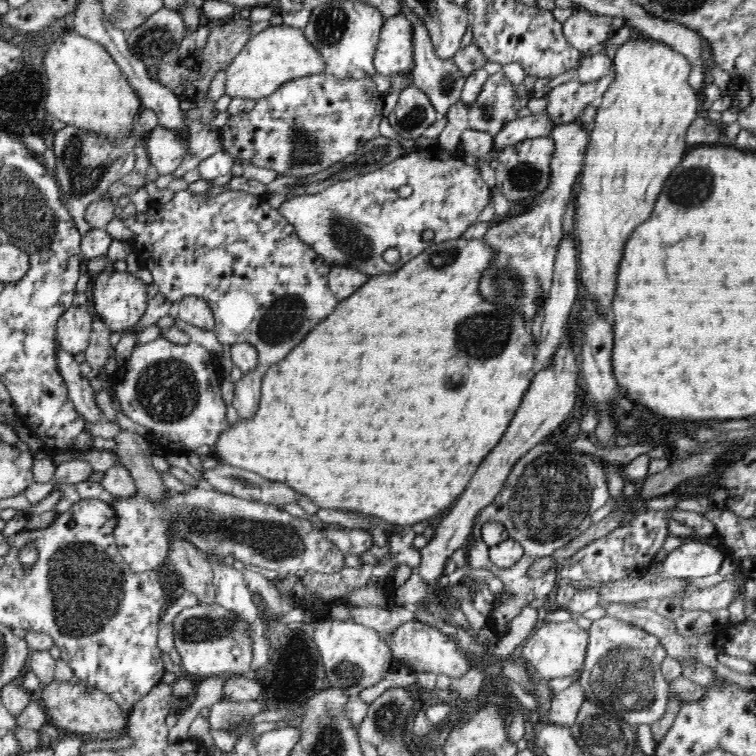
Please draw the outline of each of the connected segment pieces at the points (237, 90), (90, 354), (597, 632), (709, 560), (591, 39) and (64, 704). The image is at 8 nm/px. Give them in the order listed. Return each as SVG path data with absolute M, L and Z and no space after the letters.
M272 25L252 36L244 50L225 70L224 92L231 98L258 100L270 96L281 84L303 77L326 72L325 62L318 49L308 43L302 29L282 25Z
M93 311L90 342L84 351L85 360L91 366L93 375L100 375L103 372L104 364L108 362L108 354L110 354L111 350L111 333L102 322L102 319Z
M605 615L604 617L594 620L591 622L591 627L587 630L589 634L589 641L587 644L587 652L586 652L586 658L584 660L584 666L581 668L580 672L578 672L578 675L576 676L577 681L581 684L581 687L585 690L585 698L588 698L588 700L592 700L594 704L598 704L598 706L618 706L618 692L628 692L628 688L636 688L636 692L632 692L629 694L626 694L626 696L622 698L622 704L624 708L622 710L646 710L646 716L642 718L642 722L640 722L640 714L636 714L636 722L629 722L628 718L626 718L626 722L628 724L644 724L644 720L648 720L649 725L652 725L657 720L660 720L660 716L662 716L662 710L666 710L666 703L669 700L669 694L668 694L668 681L666 681L666 678L662 675L662 672L660 671L660 665L664 661L664 659L667 656L666 649L662 646L662 643L659 641L659 638L656 635L650 634L649 632L646 632L645 630L642 630L640 627L633 626L630 623L624 622L622 619L617 619L608 615Z
M695 538L684 541L660 561L662 574L670 578L710 576L720 570L724 554L709 543Z
M579 7L562 24L564 37L581 53L610 39L625 25L613 16L600 16Z
M54 680L48 686L40 685L33 697L46 709L50 724L54 724L62 733L98 734L128 729L130 712L122 711L120 705L105 691L88 686L84 682Z

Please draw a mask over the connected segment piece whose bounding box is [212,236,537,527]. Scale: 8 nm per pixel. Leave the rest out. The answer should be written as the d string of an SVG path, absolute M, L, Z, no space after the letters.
M460 236L456 240L429 244L428 248L409 260L398 272L369 277L362 288L342 300L336 312L319 322L282 360L264 369L256 414L248 420L239 419L232 426L226 427L214 445L216 450L212 454L230 466L254 472L272 482L288 484L294 492L304 494L314 504L318 504L319 509L352 510L380 518L388 525L407 527L418 522L425 523L436 514L442 514L446 506L466 490L472 474L476 472L476 466L484 460L484 456L500 442L532 384L532 377L536 376L536 342L530 332L526 332L522 316L508 306L488 304L476 292L482 272L494 257L495 250L483 238L468 240Z

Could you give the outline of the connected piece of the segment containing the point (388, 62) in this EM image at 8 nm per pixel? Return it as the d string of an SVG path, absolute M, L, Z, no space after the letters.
M404 15L385 19L381 26L373 65L382 76L402 75L413 65L413 29Z

